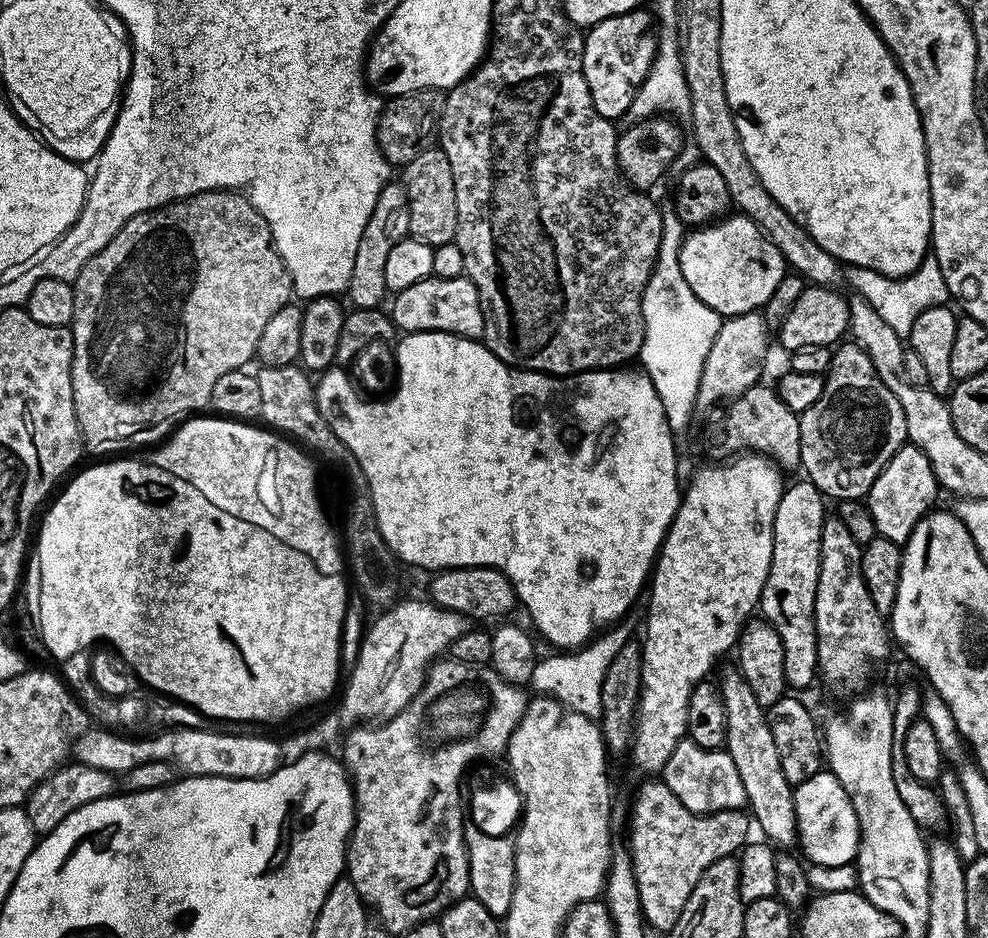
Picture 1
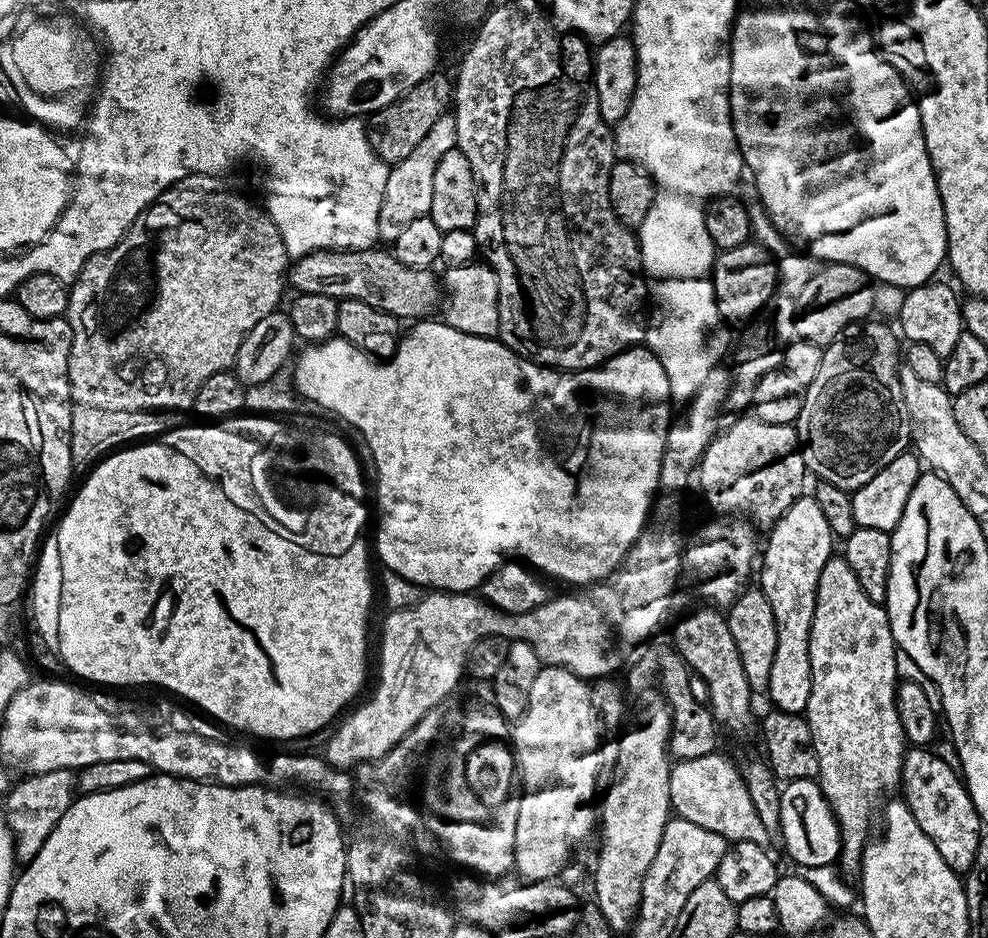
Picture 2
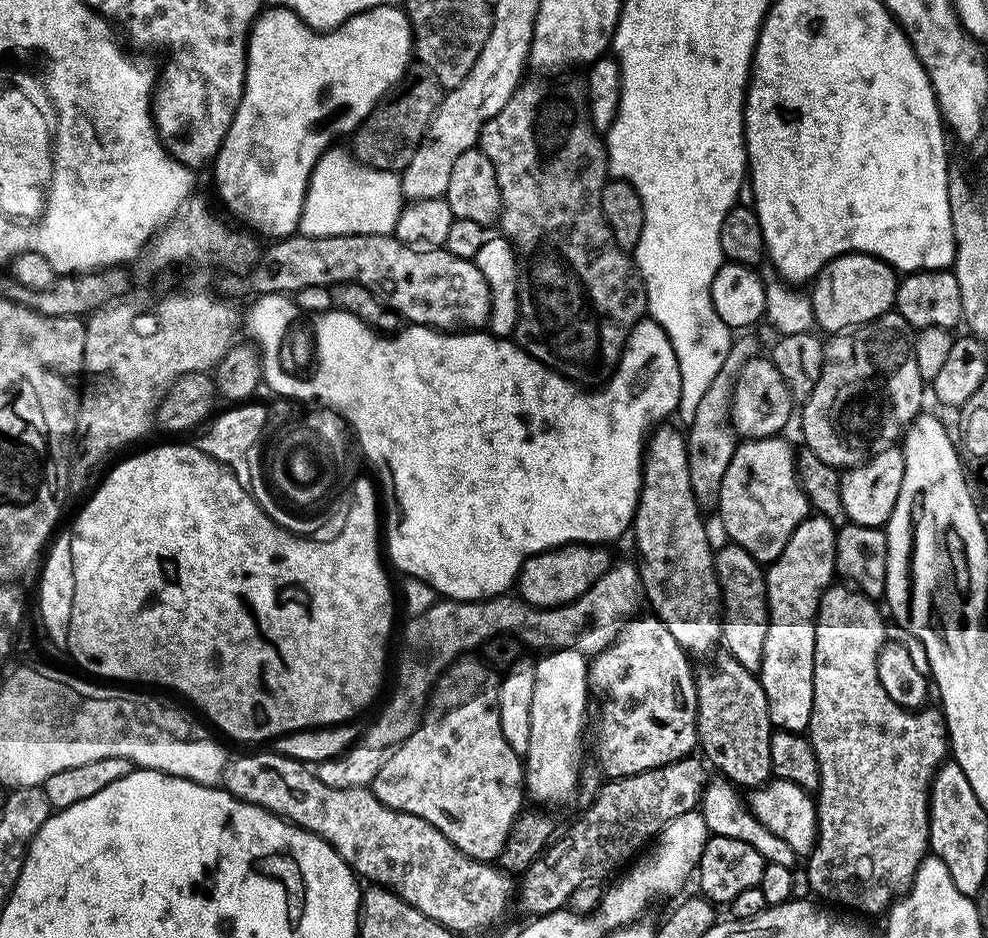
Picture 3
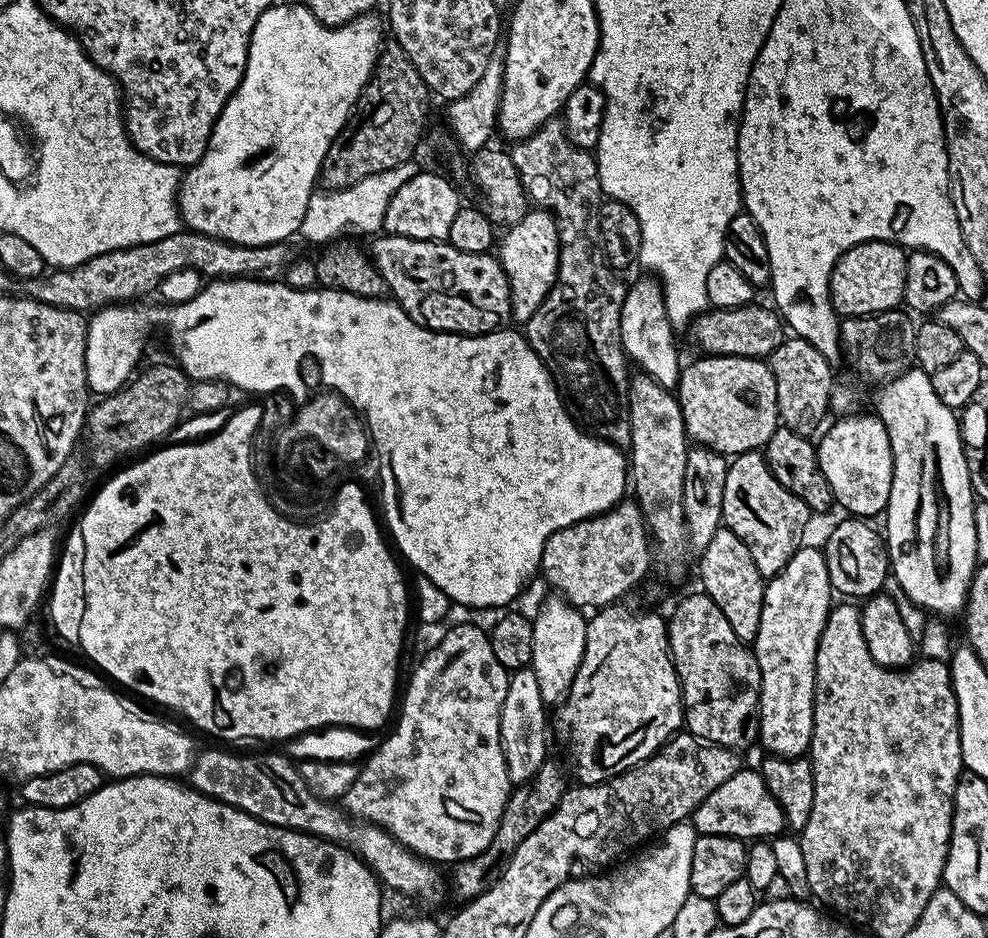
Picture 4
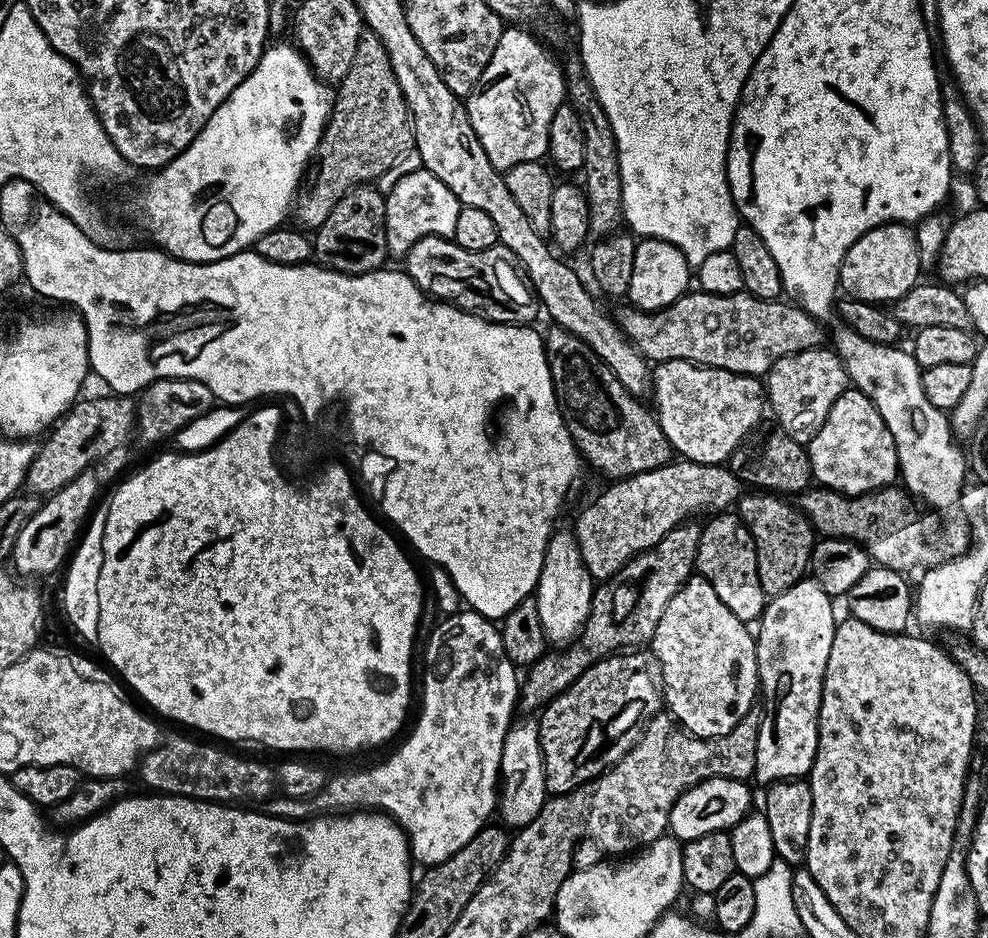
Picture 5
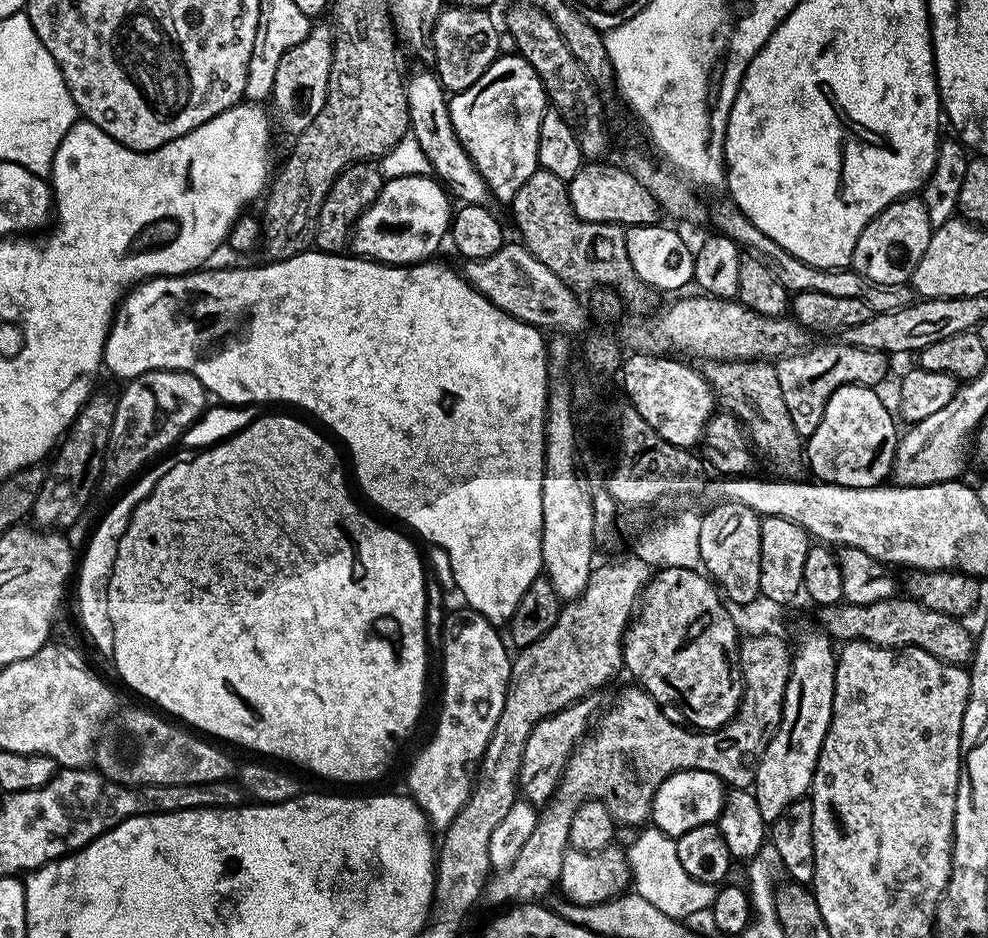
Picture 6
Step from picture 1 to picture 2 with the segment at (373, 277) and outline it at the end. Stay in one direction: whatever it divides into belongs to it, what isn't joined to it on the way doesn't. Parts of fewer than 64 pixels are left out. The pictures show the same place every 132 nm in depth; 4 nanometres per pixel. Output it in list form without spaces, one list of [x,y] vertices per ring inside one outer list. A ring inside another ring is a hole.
[[[445,114],[430,126],[430,134],[414,146],[414,151],[402,162],[391,165],[386,178],[386,194],[382,194],[382,208],[378,210],[378,236],[381,241],[395,242],[398,234],[418,218],[428,215],[430,198],[434,198],[434,170],[451,148],[456,147],[455,115]]]

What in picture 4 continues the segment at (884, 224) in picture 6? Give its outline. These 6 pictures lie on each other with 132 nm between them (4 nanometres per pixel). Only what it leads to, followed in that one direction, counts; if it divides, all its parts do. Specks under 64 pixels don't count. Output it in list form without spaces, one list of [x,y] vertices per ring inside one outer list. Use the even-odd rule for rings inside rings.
[[[889,240],[862,242],[841,256],[830,278],[832,305],[837,316],[874,316],[877,312],[891,312],[901,307],[906,286],[908,252]]]

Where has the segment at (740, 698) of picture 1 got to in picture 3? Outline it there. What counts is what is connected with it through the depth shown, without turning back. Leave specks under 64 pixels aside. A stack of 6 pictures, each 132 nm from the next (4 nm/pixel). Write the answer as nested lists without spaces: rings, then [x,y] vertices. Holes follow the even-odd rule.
[[[664,422],[652,429],[644,446],[644,469],[640,471],[640,497],[636,503],[636,516],[632,519],[631,535],[636,535],[636,552],[640,555],[640,587],[643,599],[651,611],[674,634],[674,642],[693,657],[712,652],[722,640],[722,601],[720,583],[716,577],[716,558],[708,528],[704,525],[705,513],[694,498],[690,486],[688,442],[672,422]]]

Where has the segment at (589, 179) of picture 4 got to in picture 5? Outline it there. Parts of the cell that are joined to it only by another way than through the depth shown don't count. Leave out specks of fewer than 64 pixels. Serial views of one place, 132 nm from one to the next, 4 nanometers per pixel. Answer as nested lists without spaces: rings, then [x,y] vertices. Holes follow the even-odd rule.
[[[557,326],[549,329],[544,336],[544,352],[548,355],[554,394],[583,463],[601,472],[608,482],[671,464],[674,453],[655,415],[628,393],[626,386],[614,378],[614,370],[603,364],[582,338]]]

